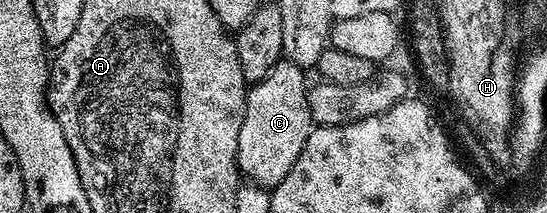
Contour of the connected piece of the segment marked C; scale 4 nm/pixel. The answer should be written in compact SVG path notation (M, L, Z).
M277 63L259 83L246 92L244 121L238 138L238 170L251 184L272 189L288 177L316 124L308 109L307 72L295 63Z

